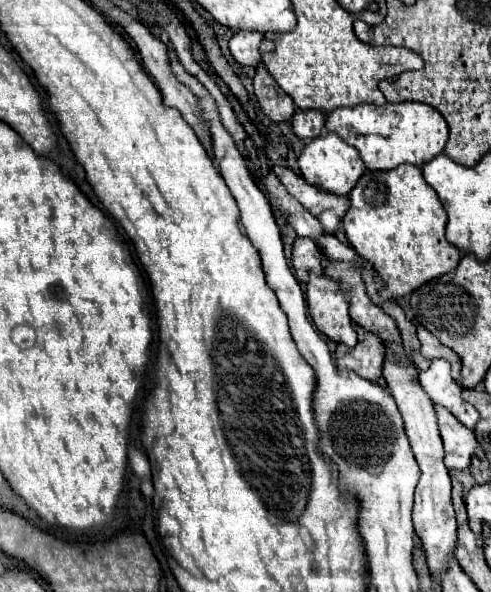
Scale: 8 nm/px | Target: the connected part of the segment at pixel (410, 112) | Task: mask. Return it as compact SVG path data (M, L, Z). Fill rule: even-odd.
M387 102L383 106L357 104L349 108L335 108L327 114L325 128L355 146L369 170L391 170L405 162L423 166L443 152L449 138L445 118L433 106L423 102Z

